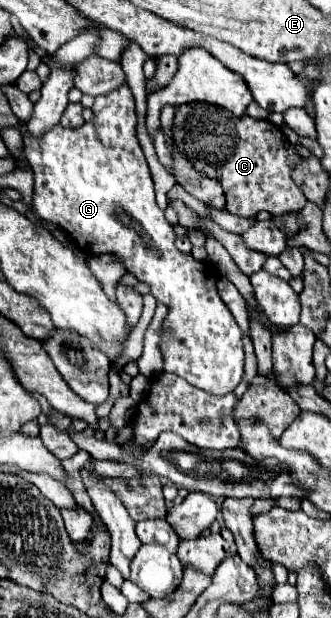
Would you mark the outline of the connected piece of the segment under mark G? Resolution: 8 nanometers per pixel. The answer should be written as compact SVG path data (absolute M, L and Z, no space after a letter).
M120 87L110 95L96 97L92 113L94 117L82 127L62 129L62 125L56 125L40 139L32 139L30 135L26 135L26 161L30 163L36 179L32 207L40 219L62 227L74 239L80 251L90 255L118 257L124 263L126 271L132 273L140 283L146 283L152 297L168 307L168 315L162 321L160 337L164 371L174 373L186 379L190 385L212 395L232 393L234 387L242 381L244 373L242 331L230 309L218 295L216 269L212 265L210 269L206 269L204 263L196 261L190 253L178 251L174 245L174 227L166 221L164 211L156 203L148 163L136 137L138 115L130 87Z

